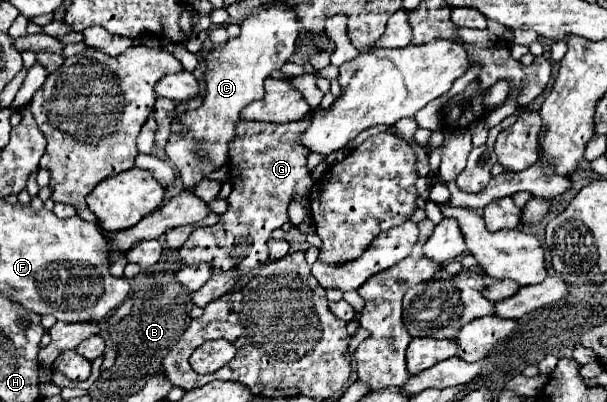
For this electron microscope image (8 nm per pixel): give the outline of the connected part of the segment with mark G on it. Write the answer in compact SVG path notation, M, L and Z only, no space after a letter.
M310 109L304 119L292 123L258 123L258 121L236 123L238 131L236 131L236 139L230 143L230 161L228 161L228 173L232 183L232 193L228 197L228 211L220 217L218 225L192 231L192 235L186 239L186 243L180 249L180 259L186 265L210 263L214 273L218 273L220 269L226 271L230 267L240 267L242 275L246 275L254 267L268 261L266 241L270 239L270 233L288 221L288 205L294 199L294 195L308 195L310 187L314 185L306 163L308 151L306 147L302 147L302 143L298 143L298 135L306 131L306 123L310 123L312 113L314 109Z

